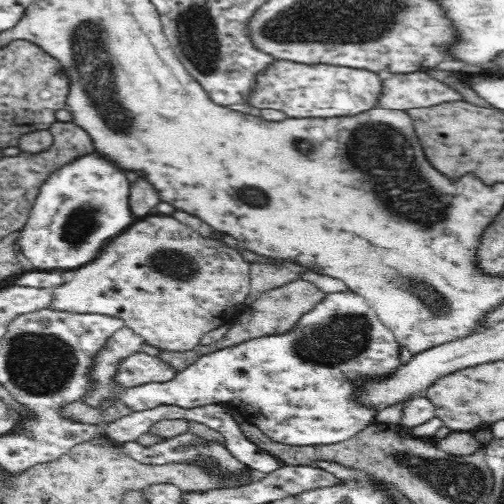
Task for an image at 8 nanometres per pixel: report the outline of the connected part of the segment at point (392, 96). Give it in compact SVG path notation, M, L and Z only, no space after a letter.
M425 71L413 73L377 72L380 76L382 94L378 98L378 108L410 111L415 108L428 108L441 102L464 101L458 90L442 84Z

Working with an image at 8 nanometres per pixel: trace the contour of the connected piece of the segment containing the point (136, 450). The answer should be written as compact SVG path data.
M184 432L176 436L145 447L136 441L123 443L122 450L134 460L147 465L167 465L167 464L190 464L200 468L200 471L207 472L211 479L225 481L225 488L246 486L262 477L257 472L249 468L247 464L240 462L220 440L204 440L194 433Z

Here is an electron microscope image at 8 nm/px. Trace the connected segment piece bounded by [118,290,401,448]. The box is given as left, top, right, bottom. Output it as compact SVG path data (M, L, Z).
M350 290L324 294L314 308L304 312L295 326L286 333L274 333L228 348L218 349L199 357L182 372L165 383L120 387L118 398L134 411L148 410L160 404L190 410L209 404L224 404L234 408L246 422L258 427L275 443L289 447L309 447L336 444L372 425L376 411L355 406L350 400L351 389L364 377L383 376L394 372L400 363L400 344L390 330L380 322L373 307L362 295Z

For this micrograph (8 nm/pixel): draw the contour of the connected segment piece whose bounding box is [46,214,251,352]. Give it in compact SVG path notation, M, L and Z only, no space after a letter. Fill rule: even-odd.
M147 215L146 217L137 219L136 222L132 222L129 228L126 228L119 236L116 236L103 247L101 254L97 258L94 258L89 264L78 268L78 270L74 270L70 280L66 280L64 284L52 288L50 290L50 304L46 308L52 311L74 314L96 313L113 316L122 319L127 328L134 330L134 333L142 336L142 339L147 345L156 346L160 350L186 352L200 345L201 340L208 332L214 331L216 328L220 328L231 322L237 312L236 306L240 302L244 302L244 298L250 292L250 268L251 264L244 260L243 256L236 249L229 247L226 243L195 232L182 222L171 218L170 215Z

